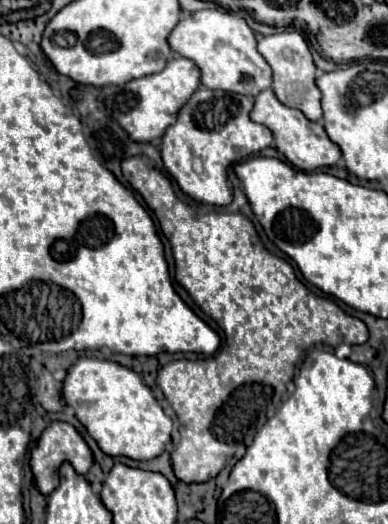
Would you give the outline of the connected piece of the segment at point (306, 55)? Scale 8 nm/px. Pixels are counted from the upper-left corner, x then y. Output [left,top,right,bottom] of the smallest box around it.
[259,31,323,121]

